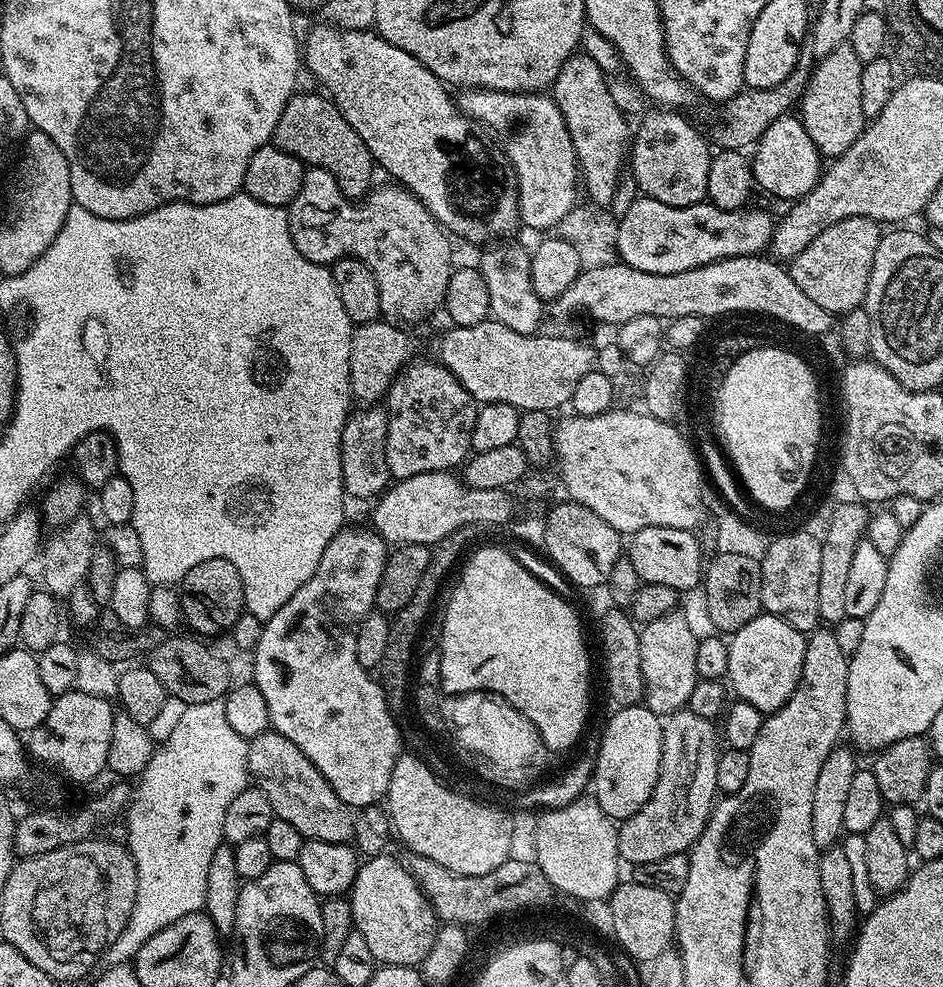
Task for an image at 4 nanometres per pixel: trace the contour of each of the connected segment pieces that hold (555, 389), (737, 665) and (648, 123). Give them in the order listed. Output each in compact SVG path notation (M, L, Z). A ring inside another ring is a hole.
M491 318L478 322L474 326L466 326L465 328L449 327L449 332L440 340L440 356L438 355L439 363L446 366L446 370L450 370L450 374L454 374L454 378L458 378L458 382L466 391L471 394L473 400L480 404L493 404L494 402L506 402L510 406L519 408L521 412L529 412L530 410L542 410L543 412L552 414L555 413L555 408L560 408L569 403L574 394L574 386L578 386L579 379L582 374L593 371L596 356L592 353L592 348L588 344L583 344L580 340L571 340L568 336L544 336L545 334L517 334L515 330L510 330L510 326L502 326L502 322Z
M759 614L754 617L752 621L748 622L746 626L742 626L736 632L731 633L730 639L728 640L728 649L730 650L730 666L728 667L728 675L726 677L727 683L730 685L732 683L732 688L736 691L735 695L741 700L750 702L750 706L758 706L758 710L765 714L771 714L777 712L780 707L783 706L786 701L792 697L794 690L800 684L800 679L802 678L802 662L806 658L806 646L808 645L805 633L794 630L794 626L790 626L782 618L777 616L770 616L767 614Z
M654 110L658 112L648 112L645 114L644 117L640 120L640 125L635 125L634 128L634 135L631 137L630 140L630 172L632 168L632 174L630 174L631 179L635 181L637 189L643 195L649 196L650 198L654 198L658 202L666 202L666 206L678 206L681 208L682 206L694 206L695 204L702 204L707 201L707 178L710 171L710 164L712 157L714 155L713 149L708 149L709 141L706 139L704 141L704 136L702 133L699 132L698 129L695 128L694 125L691 124L690 121L687 120L686 117L680 116L684 115L681 114L679 111L676 110Z

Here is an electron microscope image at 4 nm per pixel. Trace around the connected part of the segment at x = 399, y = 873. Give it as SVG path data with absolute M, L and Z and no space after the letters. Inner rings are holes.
M388 855L369 856L357 867L356 881L350 889L352 922L355 931L360 932L362 938L366 938L366 946L370 946L370 954L381 965L406 964L416 966L426 958L430 946L434 944L438 917L436 911L429 906L428 899L425 898L416 879L412 877L412 873L403 863L399 864L394 857Z

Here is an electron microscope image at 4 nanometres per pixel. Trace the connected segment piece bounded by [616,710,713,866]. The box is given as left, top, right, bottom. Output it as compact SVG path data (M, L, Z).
M687 710L673 712L663 721L662 758L658 782L654 782L654 794L650 794L646 806L642 806L638 814L623 820L616 834L618 854L625 865L658 862L658 858L670 858L670 854L687 853L696 843L700 835L688 832L688 820L684 816L690 812L688 796L694 780L694 770L698 764L700 740L702 734L704 738L708 738L711 724L713 721L700 718L698 714Z

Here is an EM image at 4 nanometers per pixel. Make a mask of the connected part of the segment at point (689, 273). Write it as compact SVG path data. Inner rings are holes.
M763 255L735 256L706 266L698 266L694 270L682 270L682 274L646 274L623 262L600 266L597 269L583 269L580 277L556 300L551 301L550 312L556 316L572 316L575 312L584 311L590 319L597 320L600 324L619 326L630 322L630 318L642 318L642 314L650 314L654 318L669 322L683 315L707 318L709 314L724 312L725 309L751 308L759 317L773 319L784 326L792 321L797 333L805 332L813 338L831 333L834 328L833 313L822 310L818 302L813 302L799 288L798 282L794 282L791 271L783 263L772 258L764 259Z

